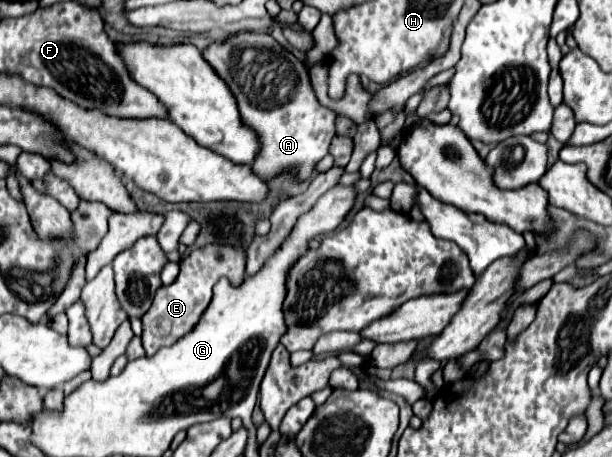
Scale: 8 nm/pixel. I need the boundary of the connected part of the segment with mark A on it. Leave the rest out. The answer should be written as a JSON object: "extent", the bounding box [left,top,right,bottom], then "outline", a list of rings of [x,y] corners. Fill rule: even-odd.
{"extent":[203,31,335,181],"outline":[[[239,31],[235,33],[235,37],[223,43],[209,43],[203,49],[203,57],[205,61],[209,57],[209,63],[213,63],[215,73],[227,83],[229,91],[233,93],[239,105],[241,121],[249,125],[249,129],[253,129],[259,139],[261,147],[255,157],[257,161],[253,161],[253,171],[261,179],[271,179],[281,171],[295,171],[301,181],[307,179],[315,169],[317,161],[327,155],[329,143],[335,135],[335,113],[319,103],[309,79],[307,65],[301,59],[297,59],[293,53],[289,51],[285,53],[285,49],[269,33],[261,33],[261,31]]]}

